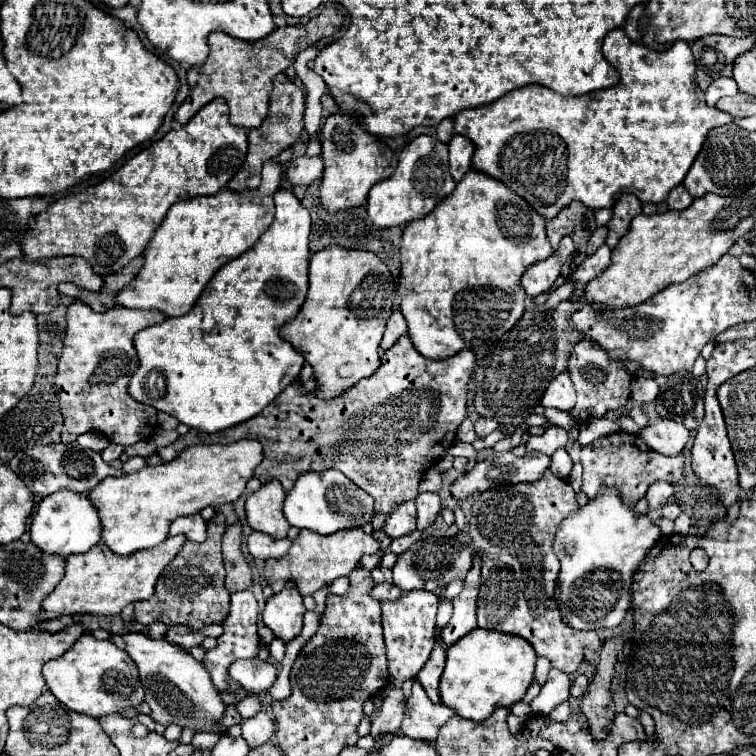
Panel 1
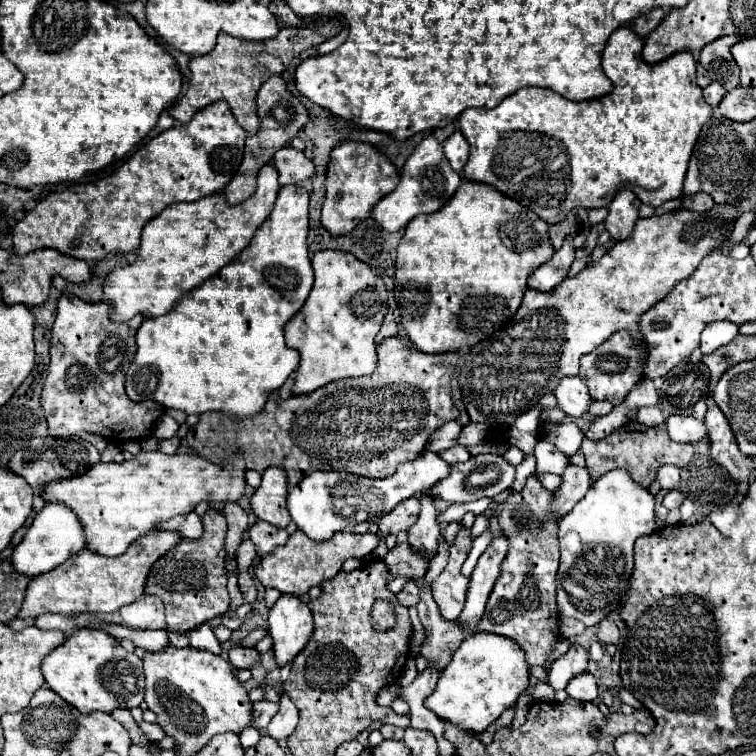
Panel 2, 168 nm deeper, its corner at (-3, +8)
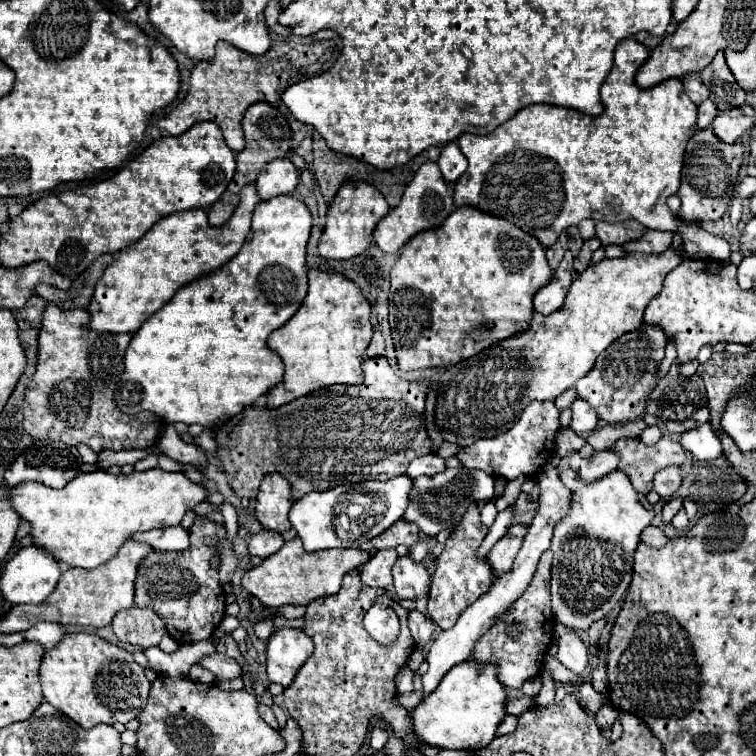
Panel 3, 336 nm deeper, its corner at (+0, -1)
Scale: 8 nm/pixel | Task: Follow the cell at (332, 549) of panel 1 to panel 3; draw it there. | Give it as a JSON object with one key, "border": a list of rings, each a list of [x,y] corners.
{"border":[[[299,537],[285,541],[285,545],[261,561],[261,565],[249,569],[243,575],[243,589],[255,595],[267,607],[281,605],[309,605],[317,597],[335,595],[341,587],[341,579],[347,571],[357,569],[369,561],[369,551],[363,549],[325,549],[317,553],[307,553]]]}

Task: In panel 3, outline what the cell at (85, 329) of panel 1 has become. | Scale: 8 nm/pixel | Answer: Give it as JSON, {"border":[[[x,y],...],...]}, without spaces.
{"border":[[[53,303],[47,305],[43,313],[43,327],[39,333],[37,371],[27,387],[25,403],[23,403],[23,415],[25,415],[23,425],[35,439],[53,439],[53,441],[63,441],[67,445],[85,443],[97,453],[103,449],[113,449],[113,451],[149,449],[157,437],[157,423],[143,425],[137,417],[129,417],[121,413],[113,401],[115,379],[123,373],[125,349],[131,341],[131,335],[121,333],[121,335],[103,337],[101,333],[101,339],[83,339],[83,335],[89,331],[89,327],[85,327],[83,323],[89,321],[91,315],[87,313],[87,309],[61,309]]]}

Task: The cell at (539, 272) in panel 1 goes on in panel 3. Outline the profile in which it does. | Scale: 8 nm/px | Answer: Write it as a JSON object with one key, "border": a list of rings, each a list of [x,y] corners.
{"border":[[[565,251],[565,257],[563,257],[559,269],[553,273],[551,281],[535,293],[535,297],[533,297],[535,311],[549,315],[563,305],[567,291],[571,287],[571,279],[573,279],[571,277],[571,263],[573,263],[573,255],[571,255],[571,251]]]}

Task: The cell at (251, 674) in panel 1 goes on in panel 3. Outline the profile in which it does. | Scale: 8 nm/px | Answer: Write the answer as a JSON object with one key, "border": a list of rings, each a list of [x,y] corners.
{"border":[[[213,653],[209,657],[203,657],[199,661],[205,669],[209,669],[211,673],[215,673],[215,677],[219,681],[223,679],[235,679],[235,677],[241,677],[241,667],[235,659],[223,655],[223,653]]]}

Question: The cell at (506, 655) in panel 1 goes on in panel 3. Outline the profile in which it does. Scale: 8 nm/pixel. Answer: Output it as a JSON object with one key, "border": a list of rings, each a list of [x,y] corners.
{"border":[[[467,659],[453,667],[439,683],[439,687],[413,709],[413,723],[417,739],[443,749],[481,749],[487,747],[507,715],[507,687],[497,677],[495,663],[479,663]]]}

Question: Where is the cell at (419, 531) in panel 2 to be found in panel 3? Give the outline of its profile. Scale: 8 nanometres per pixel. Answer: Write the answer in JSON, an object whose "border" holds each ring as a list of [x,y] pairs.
{"border":[[[409,555],[399,557],[393,567],[393,587],[397,597],[401,599],[417,599],[427,593],[431,583],[429,565],[415,563]]]}

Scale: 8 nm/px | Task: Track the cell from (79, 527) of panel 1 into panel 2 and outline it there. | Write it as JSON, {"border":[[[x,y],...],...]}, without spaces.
{"border":[[[48,504],[48,506],[44,506],[42,512],[36,514],[36,518],[34,518],[32,526],[28,528],[28,532],[24,534],[22,542],[14,548],[10,562],[16,572],[20,572],[28,578],[36,578],[50,570],[56,570],[62,562],[66,562],[70,556],[78,554],[82,548],[84,548],[84,530],[82,530],[82,524],[76,518],[76,514],[62,504]]]}

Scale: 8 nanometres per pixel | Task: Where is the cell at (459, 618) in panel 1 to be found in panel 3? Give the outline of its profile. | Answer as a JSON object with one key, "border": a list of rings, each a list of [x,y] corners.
{"border":[[[513,525],[505,537],[501,537],[495,547],[489,551],[487,555],[487,563],[491,565],[491,571],[495,575],[495,579],[499,579],[501,575],[505,575],[507,571],[511,571],[515,555],[521,547],[521,541],[527,533],[527,527],[523,525]]]}

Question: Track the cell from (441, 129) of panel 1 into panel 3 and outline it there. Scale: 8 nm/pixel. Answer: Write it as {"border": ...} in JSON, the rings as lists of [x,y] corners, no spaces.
{"border":[[[317,131],[313,133],[313,155],[315,155],[313,165],[315,165],[315,177],[317,177],[317,183],[319,183],[321,193],[323,193],[323,197],[325,197],[325,201],[327,201],[327,203],[331,203],[331,199],[333,199],[335,191],[339,189],[339,185],[341,185],[343,181],[347,181],[347,179],[355,179],[355,181],[367,181],[367,183],[371,183],[371,185],[375,185],[375,187],[379,187],[379,189],[381,189],[381,193],[385,195],[387,203],[389,203],[391,207],[395,207],[395,203],[399,203],[399,199],[401,199],[403,191],[393,191],[393,185],[405,185],[405,183],[409,181],[409,177],[405,177],[405,171],[407,171],[407,173],[413,173],[413,171],[419,167],[419,163],[425,163],[427,159],[435,159],[435,161],[437,161],[437,159],[439,159],[439,153],[441,153],[441,147],[429,147],[429,149],[425,149],[423,153],[415,155],[407,165],[397,167],[397,169],[391,169],[391,171],[381,171],[381,169],[373,167],[371,163],[359,161],[359,159],[355,159],[355,157],[351,157],[351,155],[335,153],[333,149],[329,151],[329,147],[327,147],[325,139],[323,139]]]}

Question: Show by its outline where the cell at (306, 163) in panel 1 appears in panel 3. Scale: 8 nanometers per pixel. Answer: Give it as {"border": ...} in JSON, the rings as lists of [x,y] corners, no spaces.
{"border":[[[283,157],[267,163],[255,183],[263,199],[273,199],[277,195],[291,193],[299,183],[299,173],[295,165],[287,157]]]}

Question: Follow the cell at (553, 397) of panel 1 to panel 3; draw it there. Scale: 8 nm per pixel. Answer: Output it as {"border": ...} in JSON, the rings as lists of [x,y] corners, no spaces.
{"border":[[[575,399],[573,405],[571,405],[571,411],[573,411],[573,417],[571,417],[571,429],[577,433],[577,435],[585,435],[585,433],[591,433],[597,425],[599,425],[599,419],[595,415],[595,411],[591,409],[591,405],[583,399]]]}

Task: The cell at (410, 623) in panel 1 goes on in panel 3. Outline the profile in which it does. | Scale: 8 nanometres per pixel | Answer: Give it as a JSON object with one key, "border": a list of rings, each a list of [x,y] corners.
{"border":[[[475,505],[467,509],[467,515],[463,515],[459,527],[455,533],[445,541],[445,549],[437,559],[437,567],[431,577],[431,591],[429,591],[429,617],[441,627],[441,629],[451,629],[459,615],[479,599],[479,595],[487,593],[489,587],[493,585],[491,579],[491,567],[487,567],[485,559],[477,557],[477,549],[487,535],[487,527],[481,525],[479,511]]]}

